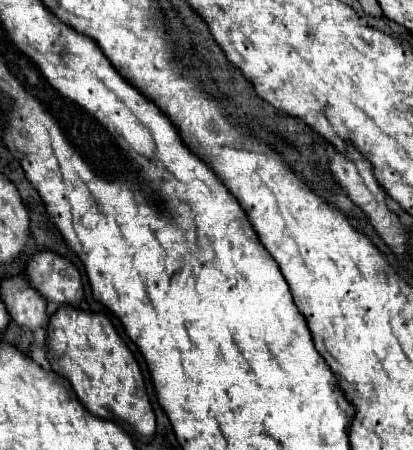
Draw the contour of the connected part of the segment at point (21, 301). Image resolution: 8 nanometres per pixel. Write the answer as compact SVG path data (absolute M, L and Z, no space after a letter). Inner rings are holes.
M7 278L1 282L1 300L7 306L11 320L23 330L35 332L39 328L47 328L47 304L45 300L23 280L23 278Z

